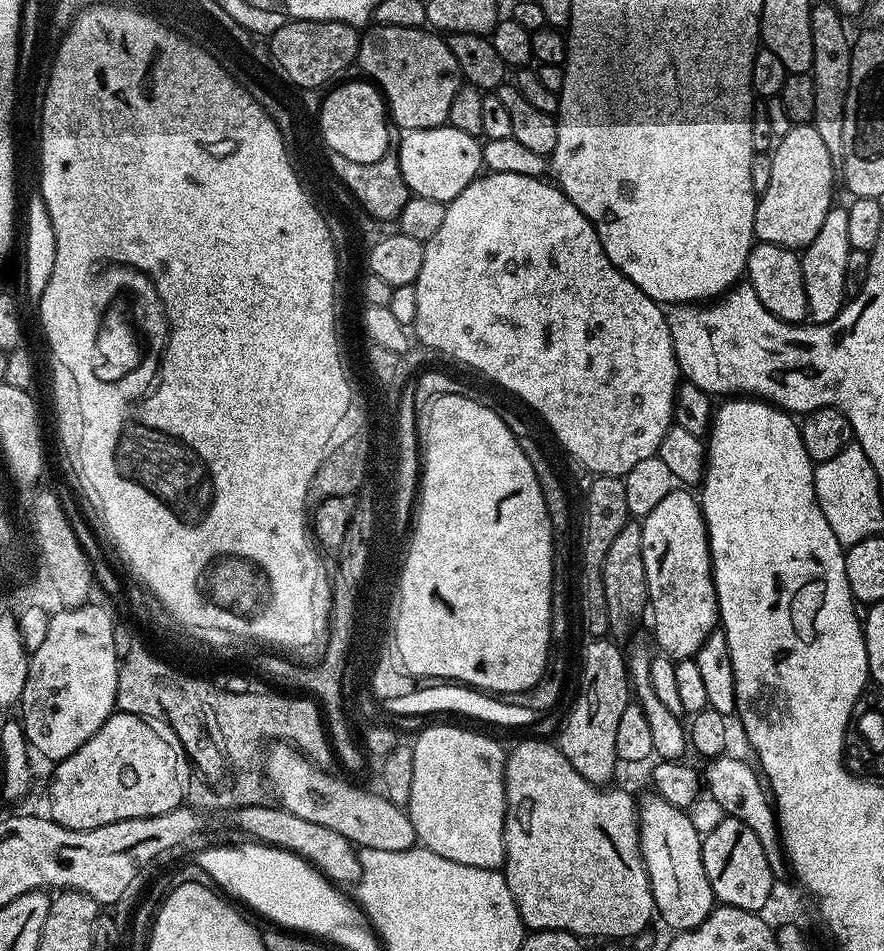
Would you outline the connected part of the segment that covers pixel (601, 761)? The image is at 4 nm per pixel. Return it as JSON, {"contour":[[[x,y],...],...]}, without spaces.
{"contour":[[[592,638],[580,652],[580,693],[572,704],[568,716],[563,717],[559,729],[558,747],[560,753],[574,766],[586,782],[608,786],[613,783],[618,761],[614,750],[614,737],[618,730],[618,721],[622,719],[622,710],[630,703],[630,685],[628,665],[625,653],[615,639]]]}

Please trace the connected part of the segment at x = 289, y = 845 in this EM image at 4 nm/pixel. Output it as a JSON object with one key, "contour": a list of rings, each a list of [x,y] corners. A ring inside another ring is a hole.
{"contour":[[[268,802],[238,808],[231,813],[230,818],[242,831],[249,832],[253,841],[300,856],[337,886],[355,886],[360,881],[362,866],[356,845],[342,838],[342,834],[335,830],[329,830],[327,826],[318,826],[318,822],[306,822],[306,818],[298,818],[298,814],[290,814],[279,806],[271,808]]]}

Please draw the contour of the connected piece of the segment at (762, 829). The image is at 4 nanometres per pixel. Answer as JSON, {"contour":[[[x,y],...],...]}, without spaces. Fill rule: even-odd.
{"contour":[[[731,754],[713,756],[705,764],[708,765],[702,768],[702,784],[707,795],[708,792],[712,795],[713,802],[724,811],[721,813],[725,817],[746,822],[746,826],[754,830],[758,842],[762,842],[762,850],[773,873],[780,874],[783,868],[785,871],[786,857],[780,838],[780,826],[776,823],[776,809],[759,771],[751,763],[748,765],[746,761]]]}

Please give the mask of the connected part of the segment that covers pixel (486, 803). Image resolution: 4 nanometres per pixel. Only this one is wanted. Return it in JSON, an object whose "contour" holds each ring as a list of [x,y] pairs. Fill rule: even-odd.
{"contour":[[[436,724],[414,740],[412,753],[414,778],[406,811],[417,841],[450,862],[499,869],[504,862],[506,748],[480,732]]]}

